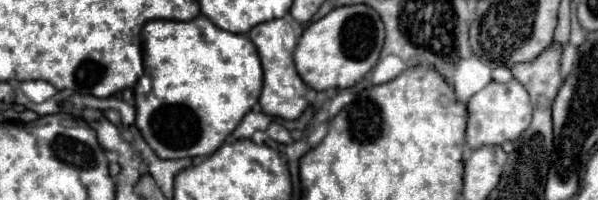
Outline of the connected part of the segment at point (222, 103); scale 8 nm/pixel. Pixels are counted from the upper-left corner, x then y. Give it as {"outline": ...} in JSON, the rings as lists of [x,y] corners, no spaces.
{"outline":[[[195,17],[191,21],[149,21],[141,31],[141,53],[145,73],[135,85],[137,127],[163,159],[207,157],[215,153],[259,99],[263,69],[255,45],[247,35],[235,35],[215,27],[207,17]]]}

